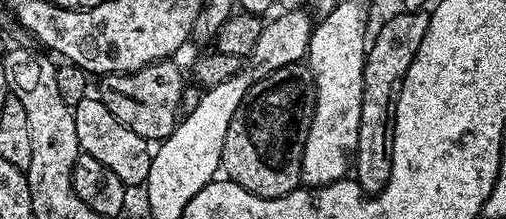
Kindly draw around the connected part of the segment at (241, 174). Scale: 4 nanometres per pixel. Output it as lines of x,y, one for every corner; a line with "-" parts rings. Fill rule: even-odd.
306,63
280,67
252,86
247,91
245,101
232,116
232,121
228,123
221,164
225,176
240,187
261,197
288,195
293,189
299,188
303,184
302,160
310,130
311,114
308,112
308,107
316,103
317,94
318,88
314,76
309,64

